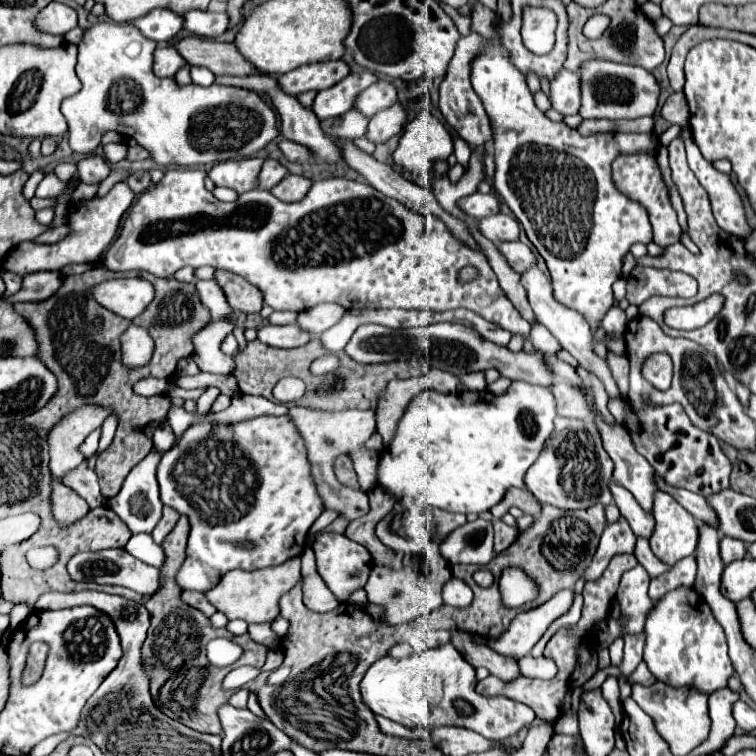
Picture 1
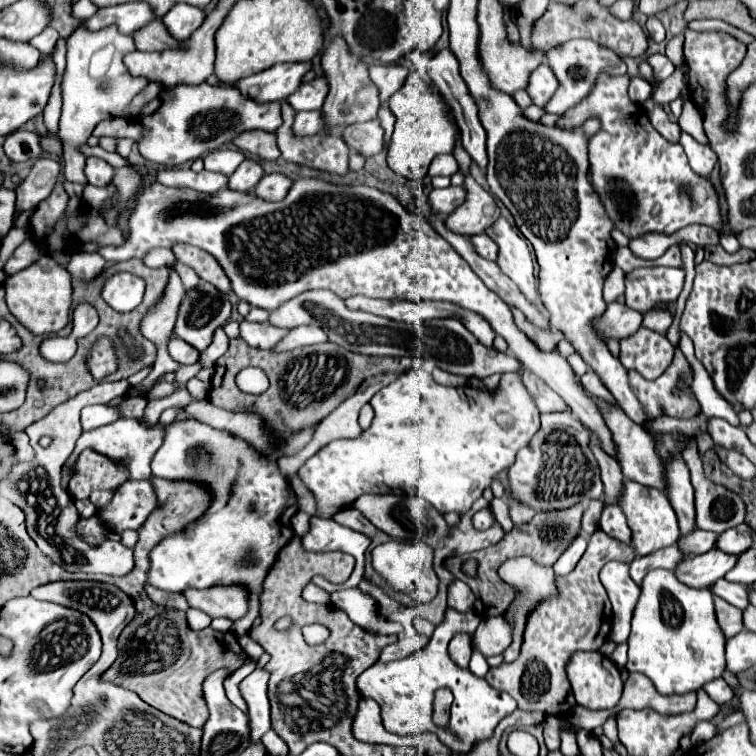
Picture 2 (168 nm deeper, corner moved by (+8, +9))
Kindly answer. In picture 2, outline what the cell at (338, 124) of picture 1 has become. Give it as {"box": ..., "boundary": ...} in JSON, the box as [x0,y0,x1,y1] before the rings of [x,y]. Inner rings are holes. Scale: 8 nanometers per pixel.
{"box":[293,110,327,136],"boundary":[[[321,110],[315,112],[297,112],[295,116],[295,124],[293,124],[293,132],[297,136],[309,136],[309,134],[319,134],[323,130],[327,130],[327,122]]]}

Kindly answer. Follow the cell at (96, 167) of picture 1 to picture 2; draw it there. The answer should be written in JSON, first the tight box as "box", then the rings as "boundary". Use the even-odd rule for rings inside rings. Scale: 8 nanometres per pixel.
{"box":[85,156,113,186],"boundary":[[[89,156],[87,164],[85,164],[85,176],[87,176],[89,184],[93,184],[93,186],[105,186],[113,178],[113,168],[105,160]]]}

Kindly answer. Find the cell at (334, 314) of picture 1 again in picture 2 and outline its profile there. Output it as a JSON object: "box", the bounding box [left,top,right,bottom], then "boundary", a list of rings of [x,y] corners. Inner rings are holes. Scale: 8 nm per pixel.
{"box":[269,290,521,380],"boundary":[[[309,290],[287,304],[281,304],[277,310],[269,314],[269,322],[279,328],[297,328],[301,324],[313,324],[327,332],[329,340],[349,352],[365,354],[365,356],[415,356],[421,360],[433,360],[437,368],[447,370],[451,374],[463,374],[467,378],[475,376],[479,380],[499,372],[519,372],[521,362],[509,354],[499,352],[495,348],[483,346],[457,318],[435,318],[423,324],[405,324],[389,318],[381,318],[367,312],[351,312],[345,308],[343,300],[329,290]]]}

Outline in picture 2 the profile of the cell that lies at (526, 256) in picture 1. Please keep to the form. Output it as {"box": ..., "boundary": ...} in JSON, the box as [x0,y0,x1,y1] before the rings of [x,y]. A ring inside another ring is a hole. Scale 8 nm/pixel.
{"box":[471,234,499,260],"boundary":[[[479,234],[479,236],[471,236],[471,242],[473,242],[475,250],[477,250],[483,258],[487,258],[487,260],[497,260],[497,256],[499,256],[499,246],[497,246],[497,242],[495,242],[493,238],[489,238],[487,234]]]}

